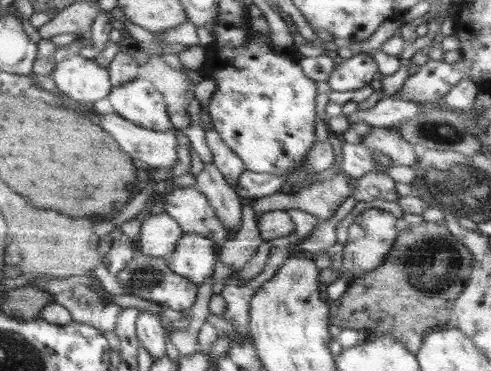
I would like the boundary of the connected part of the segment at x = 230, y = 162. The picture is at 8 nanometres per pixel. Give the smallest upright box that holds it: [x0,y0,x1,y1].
[205,127,247,189]

